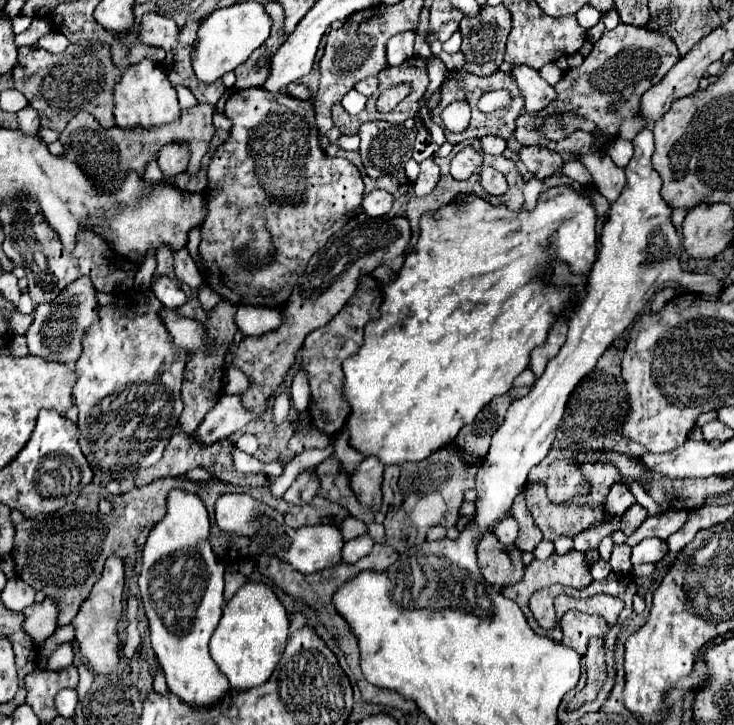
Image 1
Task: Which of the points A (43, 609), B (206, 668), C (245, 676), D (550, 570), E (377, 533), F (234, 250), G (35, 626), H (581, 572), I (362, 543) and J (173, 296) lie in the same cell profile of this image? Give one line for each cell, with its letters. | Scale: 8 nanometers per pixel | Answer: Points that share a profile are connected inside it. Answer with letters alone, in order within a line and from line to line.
A G
B
C
D H
E
F
I
J

